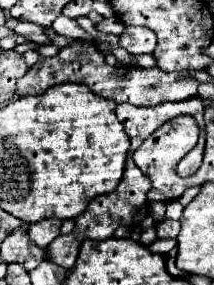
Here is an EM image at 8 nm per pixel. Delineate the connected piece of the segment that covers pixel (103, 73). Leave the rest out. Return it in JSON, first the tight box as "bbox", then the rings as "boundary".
{"bbox":[16,40,198,106],"boundary":[[[76,40],[72,46],[62,48],[54,58],[44,58],[38,64],[34,64],[20,80],[16,94],[18,96],[38,96],[44,94],[48,88],[64,82],[76,82],[86,84],[92,92],[98,92],[98,96],[104,96],[114,102],[128,102],[134,106],[156,106],[162,102],[180,102],[198,96],[198,80],[194,76],[186,76],[182,72],[162,72],[160,68],[138,68],[138,66],[126,66],[126,68],[114,68],[104,62],[104,54],[92,44]]]}

